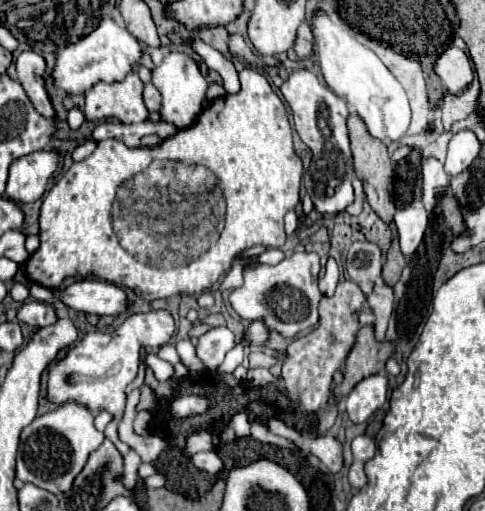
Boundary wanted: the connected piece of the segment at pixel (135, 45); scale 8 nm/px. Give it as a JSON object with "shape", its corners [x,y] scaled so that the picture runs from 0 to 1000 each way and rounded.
{"shape":[[[216,31],[184,70],[118,102],[118,121],[105,141],[105,153],[118,176],[159,188],[188,176],[200,160],[221,160],[221,164],[249,160],[270,141],[274,125],[287,114],[291,114],[287,82],[229,31]]]}

